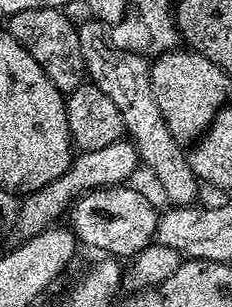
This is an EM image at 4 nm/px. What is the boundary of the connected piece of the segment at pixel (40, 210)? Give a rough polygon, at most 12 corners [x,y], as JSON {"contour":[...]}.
{"contour":[[128,139],[78,152],[59,179],[22,200],[22,238],[56,226],[78,197],[139,169]]}

